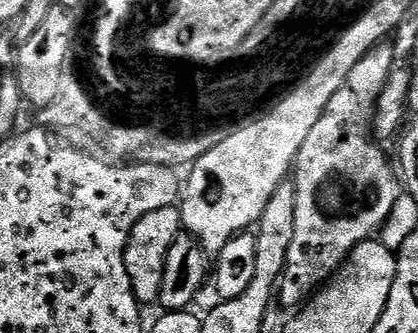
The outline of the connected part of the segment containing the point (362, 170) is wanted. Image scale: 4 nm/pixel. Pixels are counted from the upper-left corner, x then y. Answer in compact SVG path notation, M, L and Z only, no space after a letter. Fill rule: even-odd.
M391 42L371 47L366 57L350 69L346 85L334 93L326 113L310 129L310 137L302 141L294 164L294 241L278 284L278 300L284 309L303 307L339 271L359 243L379 236L394 201L402 193L401 180L372 133L376 102L393 66ZM371 187L376 194L373 199L356 199Z

